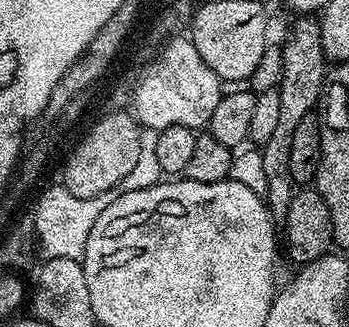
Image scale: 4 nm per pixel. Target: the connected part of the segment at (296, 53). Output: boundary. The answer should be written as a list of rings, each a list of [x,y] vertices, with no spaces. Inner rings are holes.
[[[299,16],[294,19],[287,39],[281,42],[283,52],[283,74],[277,87],[281,109],[273,136],[262,143],[261,151],[264,160],[265,184],[267,190],[265,201],[272,218],[282,220],[289,212],[291,198],[296,192],[296,183],[291,180],[289,172],[289,151],[293,145],[293,132],[305,116],[312,113],[320,105],[323,88],[329,69],[329,61],[323,54],[321,44],[321,28],[318,21],[311,16]]]

